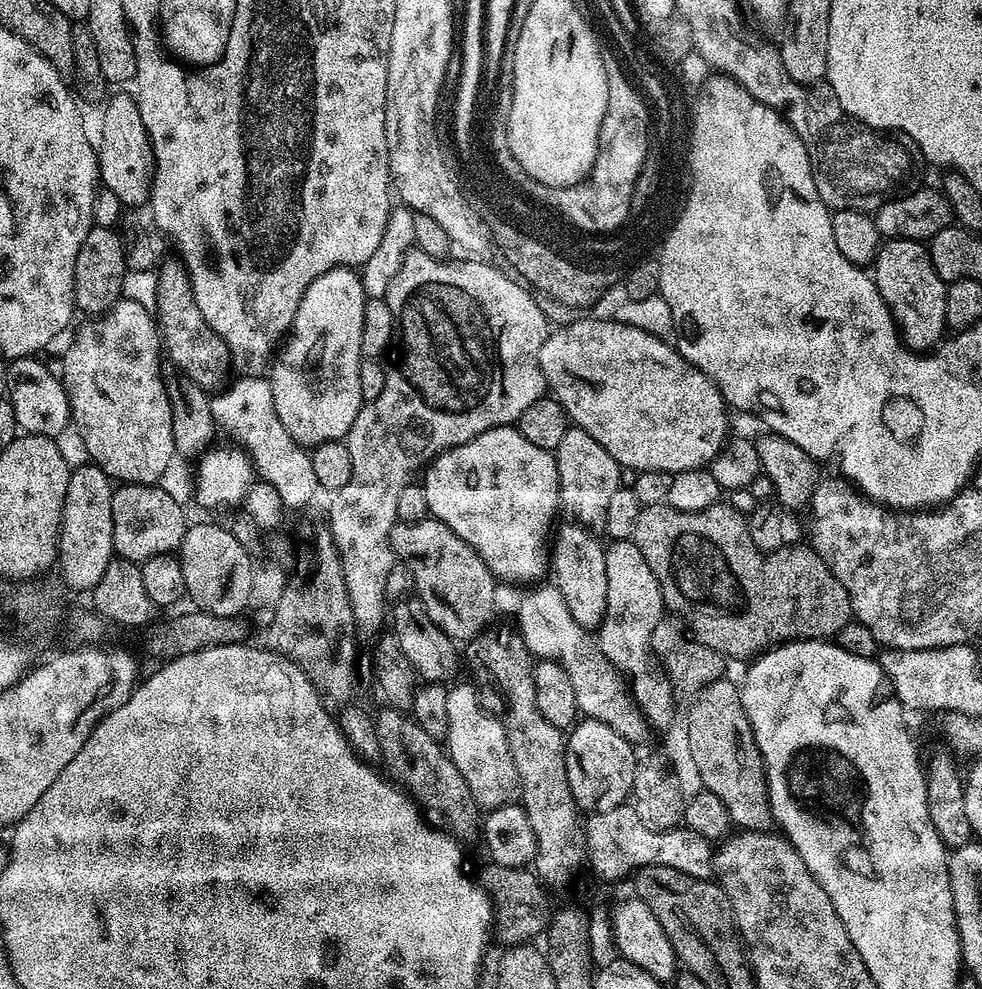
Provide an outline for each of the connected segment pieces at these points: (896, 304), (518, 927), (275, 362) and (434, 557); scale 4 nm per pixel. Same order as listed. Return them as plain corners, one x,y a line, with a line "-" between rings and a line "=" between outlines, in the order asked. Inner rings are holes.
885,239
876,255
875,268
876,285
892,311
904,343
913,350
935,349
946,332
947,287
934,270
927,247
919,240
=
493,862
487,863
479,879
489,897
492,897
494,911
494,928
500,941
506,946
529,943
538,934
547,931
551,919
552,906
543,881
530,868
504,867
=
351,267
332,268
326,274
314,278
314,282
310,282
310,286
302,294
302,302
298,302
292,327
278,355
271,361
270,379
274,390
274,410
278,410
278,418
282,418
282,426
290,430
294,442
304,445
305,449
311,450
318,444
343,441
350,426
354,426
354,418
358,418
366,403
362,398
362,386
358,383
365,299
361,273
=
435,518
397,522
390,530
390,546
412,576
412,587
426,614
447,636
457,642
471,642
487,629
484,627
496,612
498,581
480,555
450,526

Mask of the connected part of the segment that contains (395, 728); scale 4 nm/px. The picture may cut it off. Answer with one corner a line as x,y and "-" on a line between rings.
387,706
381,709
380,713
375,713
374,719
380,743
380,760
385,764
383,767
387,775
420,805
433,825
451,832
461,842
479,837
482,832
482,809
474,794
470,794
466,778
458,774
458,766
454,766
448,757
445,745
412,719
407,711

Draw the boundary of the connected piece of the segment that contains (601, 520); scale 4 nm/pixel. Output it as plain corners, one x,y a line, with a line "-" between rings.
569,426
566,434
562,434
562,442
558,442
554,455
558,466
563,511
573,512
576,515
573,516
575,523
589,532
603,533
606,526
606,505
610,502
614,490
622,487
620,463
610,458
610,454
606,454
606,450
602,450
602,446
598,446
598,442
594,442
594,438
586,434
586,430
575,426

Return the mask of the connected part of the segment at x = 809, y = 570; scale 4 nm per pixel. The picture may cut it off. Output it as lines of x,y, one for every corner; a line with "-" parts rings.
727,502
697,512
674,510
667,503
643,506
631,540
642,550
642,558
646,558
650,570
654,570
654,578
658,578
665,609
669,613
677,612
672,614
683,621
695,639
725,658
733,656
747,661
790,640
836,638
853,619
846,586
834,578
826,562
822,562
811,546
789,543
773,552
760,552
751,541
745,513
731,508

